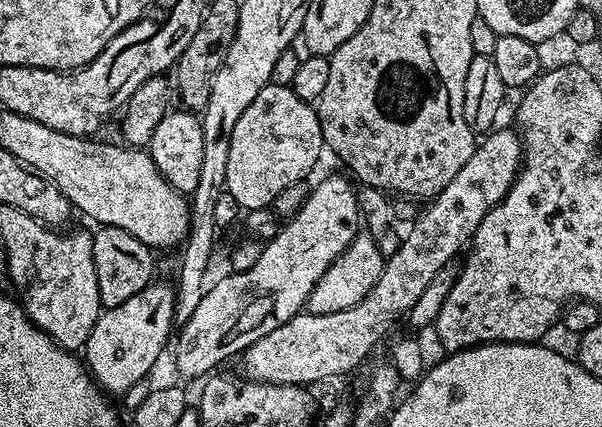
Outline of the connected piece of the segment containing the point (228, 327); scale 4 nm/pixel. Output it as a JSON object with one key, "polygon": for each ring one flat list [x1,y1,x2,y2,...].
{"polygon":[[329,177,318,185,314,184,301,210,286,220,273,238,264,242,258,262,250,270,227,275,209,293,201,296,199,307,195,307,195,315,191,315,191,319,180,326,181,334,179,329,175,337,178,371,185,377,204,378,216,370,213,369,216,365,223,364,228,357,236,358,256,341,263,339,267,331,275,331,275,327,287,323,296,313,302,312,315,283,323,279,327,267,331,267,331,263,335,263,335,259,356,239,362,225,353,185,349,186,341,177]]}

